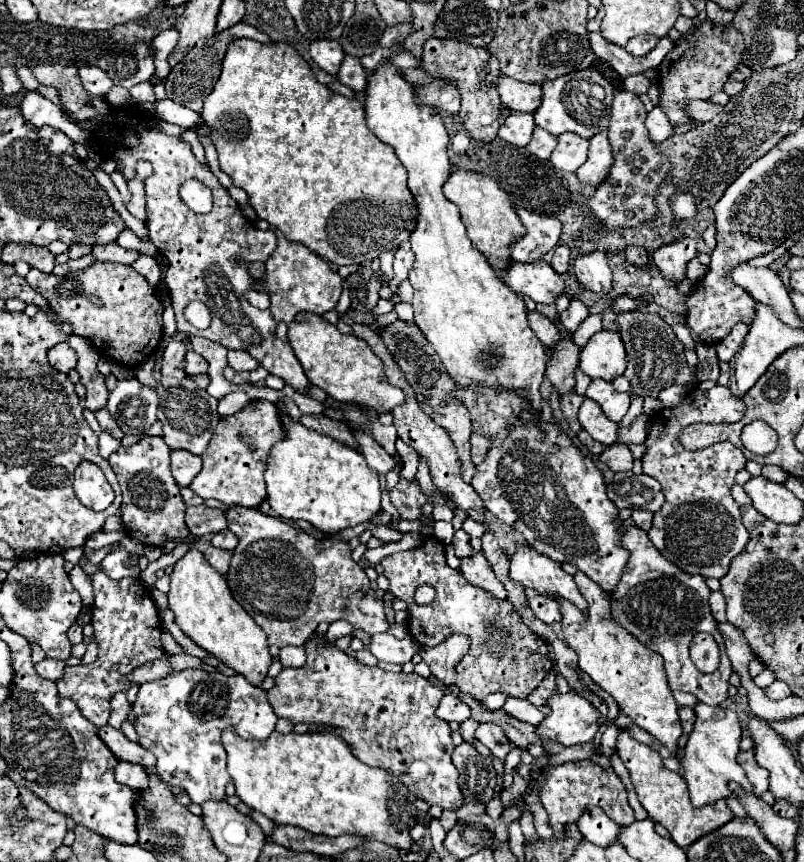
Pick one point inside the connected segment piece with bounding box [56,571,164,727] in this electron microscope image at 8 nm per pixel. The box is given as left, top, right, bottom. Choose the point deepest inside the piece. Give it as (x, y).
(125, 619)

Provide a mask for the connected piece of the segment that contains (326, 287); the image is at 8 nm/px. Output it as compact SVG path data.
M280 237L276 251L266 261L266 277L258 285L254 285L254 289L270 291L270 311L274 319L290 323L298 311L310 311L318 315L332 311L342 295L342 277L324 259L316 257L304 245L290 243L288 239Z

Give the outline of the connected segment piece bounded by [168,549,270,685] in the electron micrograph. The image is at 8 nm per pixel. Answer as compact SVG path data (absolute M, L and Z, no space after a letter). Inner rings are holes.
M190 549L182 559L174 563L174 571L170 575L170 591L168 605L176 617L178 627L192 637L202 649L218 657L224 665L232 667L236 673L244 675L252 685L260 685L270 667L268 639L256 621L232 599L232 591L228 591L228 579L220 571L216 571L208 561L204 561L202 551Z

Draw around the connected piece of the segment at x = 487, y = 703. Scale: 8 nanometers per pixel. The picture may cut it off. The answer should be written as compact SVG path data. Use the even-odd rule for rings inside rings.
M494 693L494 695L488 695L488 697L482 701L482 707L484 707L486 711L498 711L498 709L502 709L504 701L506 701L506 697L504 697L502 693Z

